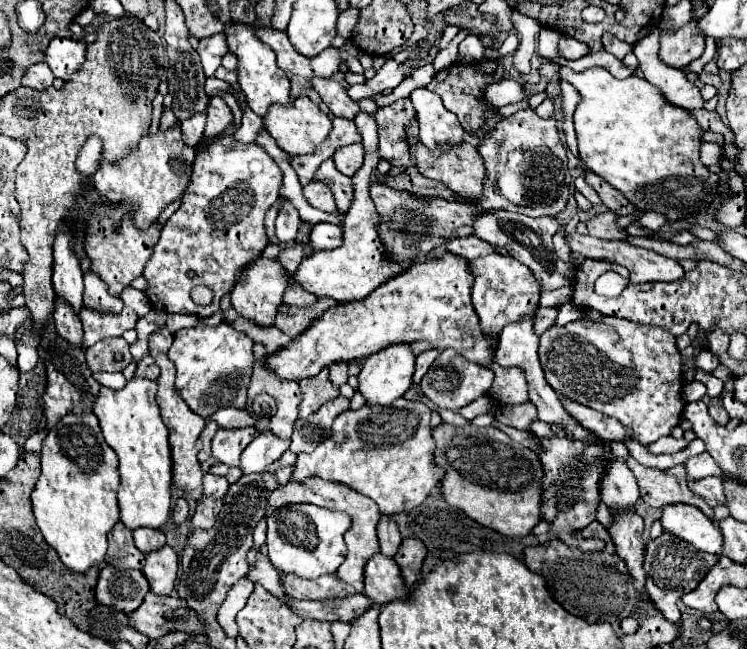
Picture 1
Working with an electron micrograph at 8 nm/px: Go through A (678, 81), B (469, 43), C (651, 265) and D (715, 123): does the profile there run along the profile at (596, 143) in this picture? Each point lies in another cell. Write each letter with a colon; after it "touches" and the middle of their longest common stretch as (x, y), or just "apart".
A: touches (664, 95)
B: apart
C: apart
D: touches (697, 120)

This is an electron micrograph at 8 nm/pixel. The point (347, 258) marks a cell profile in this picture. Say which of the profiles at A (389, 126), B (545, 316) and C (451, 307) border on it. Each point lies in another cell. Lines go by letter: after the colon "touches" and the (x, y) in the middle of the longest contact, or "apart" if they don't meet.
A: touches (378, 137)
B: apart
C: touches (376, 287)

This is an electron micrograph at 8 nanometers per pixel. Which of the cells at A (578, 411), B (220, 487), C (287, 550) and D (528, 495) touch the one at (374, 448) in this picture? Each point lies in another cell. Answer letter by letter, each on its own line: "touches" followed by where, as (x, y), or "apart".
A: apart
B: apart
C: apart
D: touches (435, 456)

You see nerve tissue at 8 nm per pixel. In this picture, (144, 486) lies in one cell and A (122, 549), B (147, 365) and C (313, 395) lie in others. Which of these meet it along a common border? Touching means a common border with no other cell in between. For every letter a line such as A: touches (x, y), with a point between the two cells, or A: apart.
A: touches (126, 525)
B: touches (145, 378)
C: apart

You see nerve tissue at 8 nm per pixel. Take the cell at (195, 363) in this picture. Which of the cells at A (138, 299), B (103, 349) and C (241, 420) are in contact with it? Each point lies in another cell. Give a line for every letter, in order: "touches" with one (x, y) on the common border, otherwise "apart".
A: apart
B: apart
C: touches (226, 408)

